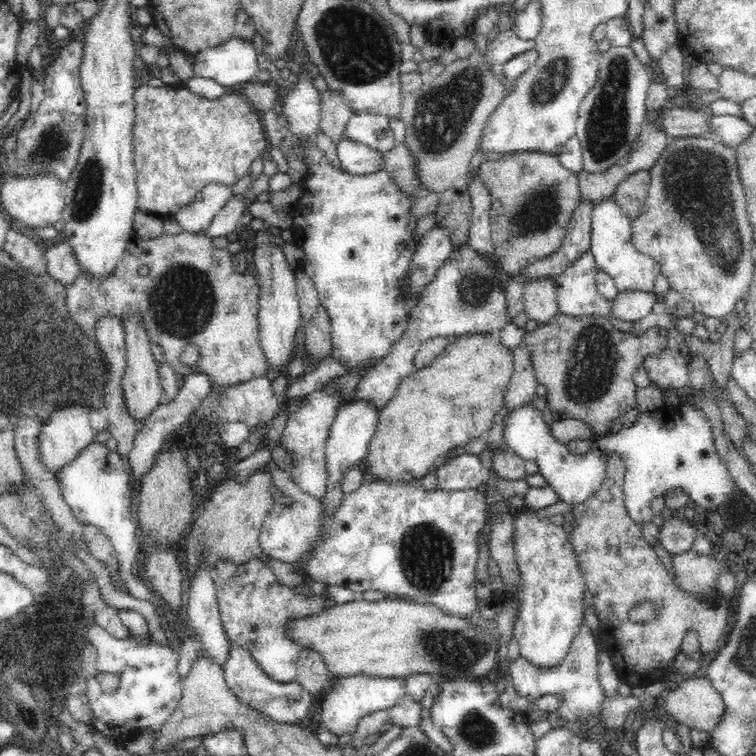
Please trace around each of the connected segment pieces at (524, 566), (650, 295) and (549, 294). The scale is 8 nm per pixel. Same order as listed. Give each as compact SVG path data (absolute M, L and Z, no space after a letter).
M523 506L513 513L515 563L522 589L516 592L518 596L518 613L513 626L513 638L517 640L522 657L541 669L551 669L560 666L568 654L573 638L580 630L584 618L584 590L586 579L580 571L580 565L573 556L572 545L563 526L555 526L549 518L537 518L535 510Z
M628 291L618 293L612 301L612 315L625 320L635 321L643 319L650 314L658 298L653 292Z
M552 277L537 278L526 284L524 311L528 319L542 324L558 314L558 297L555 288Z

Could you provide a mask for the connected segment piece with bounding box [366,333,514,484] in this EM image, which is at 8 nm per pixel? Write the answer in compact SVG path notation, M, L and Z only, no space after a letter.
M468 333L459 336L432 360L428 366L424 366L421 370L414 371L413 374L401 380L400 387L397 388L396 394L381 408L380 417L377 420L376 432L370 442L370 450L368 450L366 456L370 474L374 474L374 476L378 476L378 478L382 478L382 480L398 480L400 484L408 484L413 480L420 480L420 478L427 475L424 474L426 470L428 470L428 472L433 471L433 463L436 458L446 455L447 453L449 454L453 448L458 448L458 446L464 447L492 428L494 416L498 414L503 406L505 393L508 391L508 386L514 371L513 350L502 344L500 340L500 337L493 333Z

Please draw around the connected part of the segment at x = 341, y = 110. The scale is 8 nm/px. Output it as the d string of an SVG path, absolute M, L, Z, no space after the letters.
M330 89L321 94L319 126L334 144L344 139L346 124L353 114L343 94Z

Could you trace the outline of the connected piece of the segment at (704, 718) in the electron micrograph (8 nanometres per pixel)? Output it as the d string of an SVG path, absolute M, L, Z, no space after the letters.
M687 676L676 690L666 694L664 708L678 723L686 724L694 734L699 730L711 733L724 714L724 701L708 677Z

